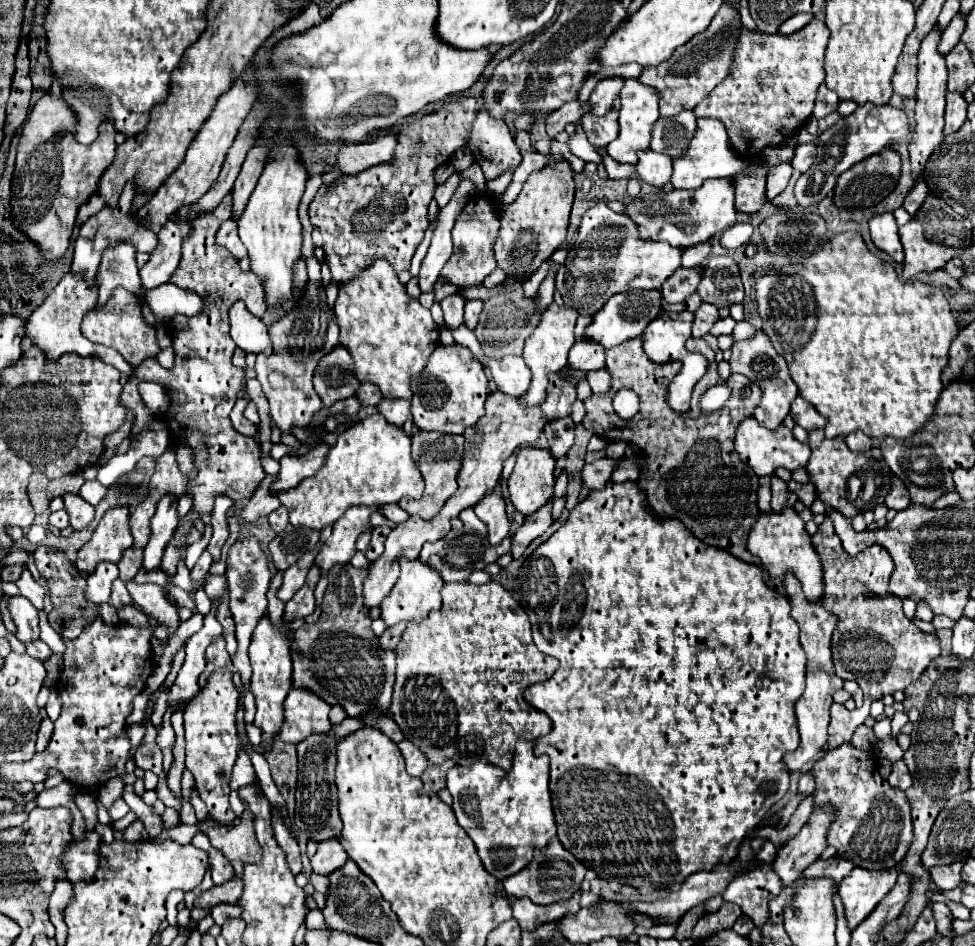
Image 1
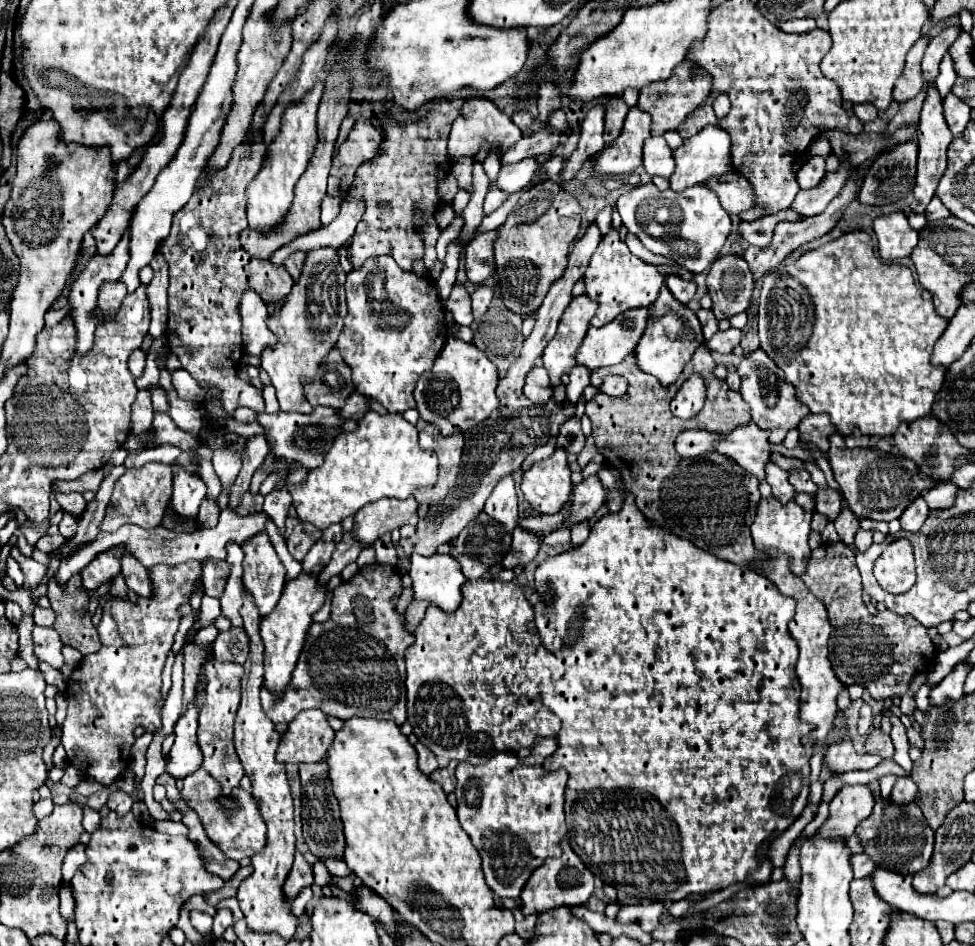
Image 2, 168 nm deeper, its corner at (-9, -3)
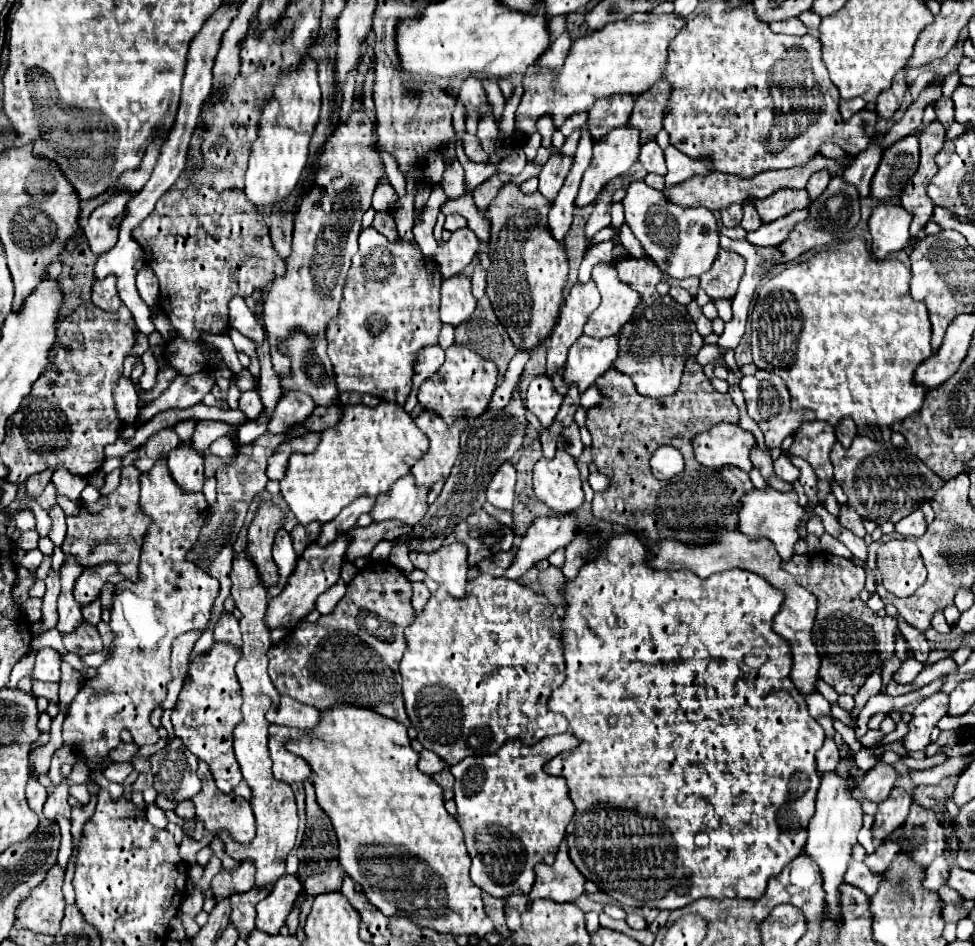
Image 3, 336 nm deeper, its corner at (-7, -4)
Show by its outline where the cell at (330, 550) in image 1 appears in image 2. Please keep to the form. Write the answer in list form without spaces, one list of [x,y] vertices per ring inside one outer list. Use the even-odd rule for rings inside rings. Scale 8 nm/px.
[[[410,495],[408,499],[378,499],[378,503],[368,503],[358,511],[354,533],[360,543],[372,545],[380,535],[400,529],[402,525],[418,523],[418,503]]]

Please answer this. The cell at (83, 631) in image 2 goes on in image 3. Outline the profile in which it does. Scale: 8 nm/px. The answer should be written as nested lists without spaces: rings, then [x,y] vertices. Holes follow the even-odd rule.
[[[84,622],[76,628],[76,632],[62,634],[62,642],[68,652],[78,654],[78,656],[90,654],[90,652],[100,652],[100,648],[104,648],[96,626],[84,624]]]

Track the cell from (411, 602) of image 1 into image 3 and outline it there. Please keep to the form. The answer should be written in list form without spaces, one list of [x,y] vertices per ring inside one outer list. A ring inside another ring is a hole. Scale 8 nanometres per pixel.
[[[458,542],[442,546],[438,552],[432,554],[410,552],[414,568],[422,570],[428,578],[444,586],[452,598],[466,596],[466,572],[468,572],[466,556],[468,556],[466,546]]]

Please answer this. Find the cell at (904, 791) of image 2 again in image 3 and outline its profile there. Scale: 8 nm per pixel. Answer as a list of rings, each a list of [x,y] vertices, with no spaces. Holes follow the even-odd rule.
[[[894,788],[892,796],[878,804],[878,814],[872,826],[872,838],[878,842],[886,840],[888,834],[892,834],[898,826],[904,824],[910,806],[912,806],[910,794],[904,792],[902,788]]]

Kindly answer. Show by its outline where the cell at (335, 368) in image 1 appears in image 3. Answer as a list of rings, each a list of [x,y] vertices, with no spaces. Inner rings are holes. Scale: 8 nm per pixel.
[[[294,332],[284,344],[280,344],[280,352],[286,354],[292,362],[292,374],[288,378],[284,378],[282,390],[300,390],[312,396],[316,406],[332,406],[338,398],[340,392],[336,388],[336,374],[332,372],[332,362],[326,354],[326,338],[316,338],[316,340],[308,340],[302,332]]]

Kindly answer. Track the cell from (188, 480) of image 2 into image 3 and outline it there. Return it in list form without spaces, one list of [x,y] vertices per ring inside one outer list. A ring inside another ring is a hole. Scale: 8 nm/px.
[[[182,442],[166,458],[168,470],[174,482],[186,492],[202,492],[204,486],[204,458],[190,448],[190,442]]]

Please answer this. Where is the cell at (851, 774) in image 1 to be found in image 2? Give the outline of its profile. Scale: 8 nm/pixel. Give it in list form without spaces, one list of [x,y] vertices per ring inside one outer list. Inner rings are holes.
[[[876,793],[876,805],[868,819],[858,823],[856,835],[862,839],[864,853],[878,867],[886,867],[890,871],[898,871],[902,875],[916,875],[922,871],[932,857],[934,851],[934,829],[926,825],[922,809],[916,803],[908,803],[906,807],[894,807],[894,803],[886,803]]]

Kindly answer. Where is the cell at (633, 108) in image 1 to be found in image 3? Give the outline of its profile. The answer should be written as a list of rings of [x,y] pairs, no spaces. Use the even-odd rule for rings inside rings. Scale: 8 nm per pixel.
[[[622,126],[622,128],[616,128],[612,130],[610,134],[606,134],[602,140],[598,140],[594,144],[594,156],[590,160],[590,166],[586,168],[584,172],[584,178],[580,182],[580,190],[578,190],[578,196],[576,196],[576,206],[586,206],[586,204],[592,204],[594,198],[598,196],[600,188],[604,184],[608,184],[610,180],[614,180],[616,176],[622,176],[628,172],[628,168],[638,162],[638,152],[640,152],[640,132],[632,126]]]

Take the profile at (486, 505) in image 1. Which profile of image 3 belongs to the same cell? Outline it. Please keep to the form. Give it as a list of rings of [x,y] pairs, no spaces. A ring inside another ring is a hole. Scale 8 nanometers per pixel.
[[[510,462],[502,464],[486,490],[486,502],[500,510],[512,510],[514,502],[514,484],[516,484],[516,470]]]

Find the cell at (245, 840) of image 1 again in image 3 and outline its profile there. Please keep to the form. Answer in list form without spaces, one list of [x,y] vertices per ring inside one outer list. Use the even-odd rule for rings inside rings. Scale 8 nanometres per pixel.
[[[200,762],[198,766],[198,778],[202,780],[202,790],[192,796],[192,802],[196,806],[196,814],[198,820],[202,820],[204,828],[208,832],[228,832],[236,842],[240,844],[250,844],[254,834],[256,834],[256,826],[254,826],[254,816],[252,816],[252,808],[250,802],[246,798],[240,798],[236,794],[224,794],[216,788],[216,782],[212,780],[212,774],[208,772],[208,764]]]

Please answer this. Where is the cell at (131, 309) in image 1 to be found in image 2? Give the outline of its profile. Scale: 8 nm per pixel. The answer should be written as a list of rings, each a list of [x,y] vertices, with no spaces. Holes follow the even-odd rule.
[[[116,281],[116,283],[104,283],[100,287],[98,307],[102,309],[102,313],[104,313],[106,319],[110,319],[112,315],[118,313],[118,307],[120,307],[124,295],[126,295],[126,285],[122,285],[120,281]]]

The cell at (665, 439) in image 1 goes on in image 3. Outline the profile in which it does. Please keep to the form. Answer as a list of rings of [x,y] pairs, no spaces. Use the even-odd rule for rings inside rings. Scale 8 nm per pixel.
[[[688,356],[688,364],[684,368],[680,388],[668,398],[640,396],[636,392],[636,386],[632,384],[632,380],[620,372],[612,372],[612,368],[596,380],[596,386],[602,394],[602,402],[588,410],[586,428],[592,434],[594,464],[600,474],[610,478],[610,486],[604,492],[594,494],[594,500],[592,500],[594,516],[598,520],[626,526],[628,530],[636,532],[642,542],[648,542],[648,540],[662,542],[662,540],[670,538],[670,540],[678,540],[678,542],[692,544],[692,546],[704,546],[704,544],[712,544],[714,540],[718,540],[724,530],[738,530],[738,514],[742,508],[742,496],[752,492],[754,484],[740,482],[740,476],[738,476],[740,470],[726,474],[724,468],[712,470],[712,468],[688,466],[688,442],[692,436],[712,428],[714,424],[720,424],[720,422],[738,424],[738,420],[740,420],[738,406],[734,404],[730,394],[720,394],[712,388],[702,366],[696,362],[696,356]],[[664,444],[678,448],[686,460],[684,472],[674,476],[668,484],[664,480],[654,478],[652,468],[650,468],[650,458],[652,458],[654,450]]]

